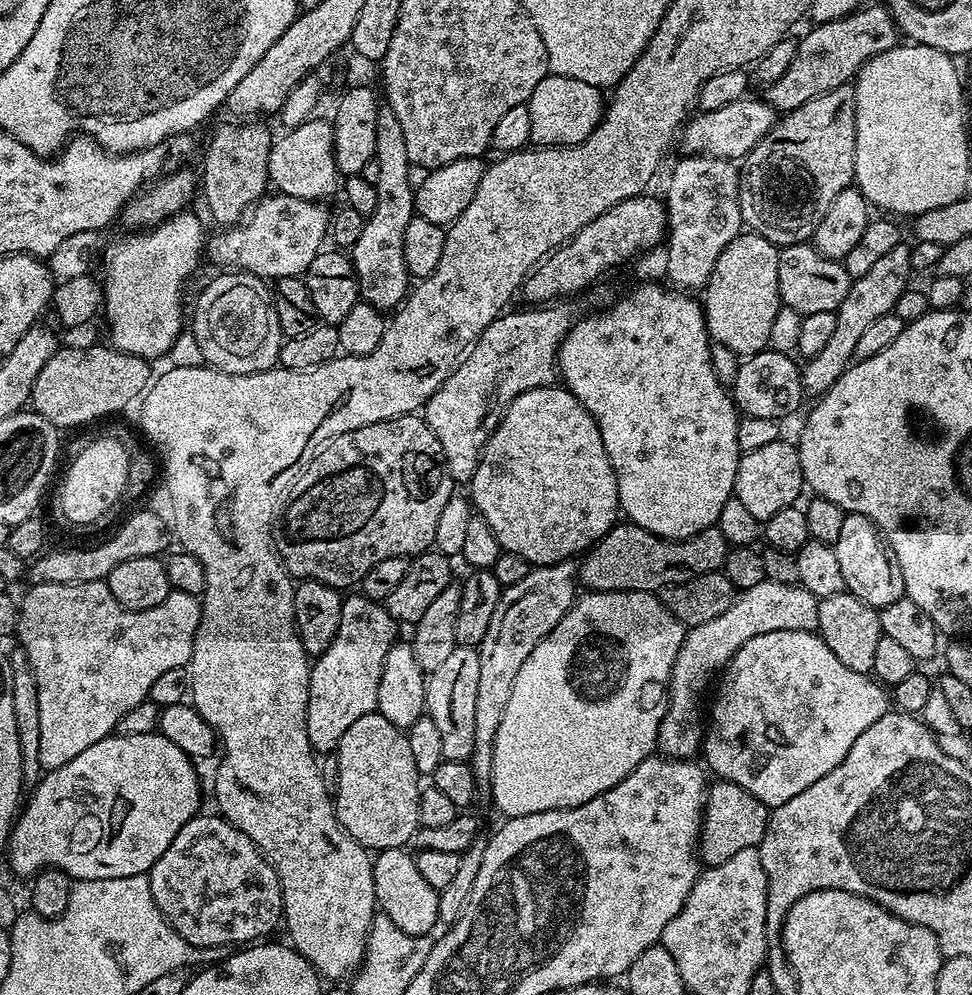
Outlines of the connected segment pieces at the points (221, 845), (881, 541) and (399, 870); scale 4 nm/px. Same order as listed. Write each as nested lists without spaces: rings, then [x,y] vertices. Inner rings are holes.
[[[197,814],[193,820],[186,822],[186,826],[182,826],[182,830],[178,830],[174,842],[170,842],[170,846],[166,846],[166,854],[162,854],[162,858],[158,858],[158,862],[154,862],[154,866],[146,873],[150,882],[150,894],[154,894],[154,902],[158,902],[158,910],[162,910],[166,922],[170,922],[172,929],[183,940],[193,944],[195,948],[222,946],[223,943],[232,943],[237,946],[251,945],[261,938],[269,937],[266,935],[275,930],[276,924],[278,928],[281,923],[284,915],[284,903],[282,902],[282,890],[278,882],[278,874],[270,861],[266,859],[264,853],[252,841],[251,836],[242,834],[242,830],[238,830],[231,822],[225,820],[219,814],[213,814],[213,816],[204,815]]]
[[[853,512],[845,515],[838,542],[834,545],[842,569],[844,587],[877,610],[890,606],[890,602],[905,599],[902,570],[894,550],[889,548],[880,529],[870,518]]]
[[[407,847],[402,848],[382,848],[375,853],[374,859],[372,861],[372,873],[374,874],[374,894],[376,895],[376,903],[378,905],[379,911],[386,917],[390,918],[390,922],[394,922],[394,926],[398,926],[398,930],[402,930],[402,934],[414,934],[415,936],[427,936],[433,930],[432,927],[437,927],[440,924],[440,915],[438,914],[438,898],[440,893],[437,888],[430,886],[430,882],[426,882],[426,878],[422,878],[422,874],[418,871],[418,866],[416,865],[415,855]]]

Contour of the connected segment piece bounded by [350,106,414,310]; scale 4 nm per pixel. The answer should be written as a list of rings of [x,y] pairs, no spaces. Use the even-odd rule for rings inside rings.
[[[387,106],[381,107],[378,114],[375,142],[378,206],[374,208],[374,214],[365,219],[362,234],[350,250],[350,259],[352,269],[356,271],[356,284],[360,287],[360,300],[381,310],[395,310],[404,303],[410,292],[410,277],[406,258],[402,254],[402,240],[406,238],[406,226],[410,226],[414,215],[414,189],[410,186],[406,137],[402,135],[402,125],[398,123],[398,118],[394,118],[391,108]]]

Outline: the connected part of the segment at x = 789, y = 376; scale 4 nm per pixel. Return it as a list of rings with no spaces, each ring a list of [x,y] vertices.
[[[765,350],[747,357],[741,363],[738,374],[730,386],[730,395],[743,415],[770,418],[780,422],[783,421],[783,416],[799,410],[800,399],[805,399],[806,393],[800,377],[801,365],[796,365],[792,359],[789,353]]]

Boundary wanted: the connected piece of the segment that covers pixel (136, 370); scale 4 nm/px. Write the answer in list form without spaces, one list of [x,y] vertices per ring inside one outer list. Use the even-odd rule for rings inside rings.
[[[96,344],[93,348],[57,347],[56,353],[42,366],[38,378],[34,378],[31,411],[46,418],[57,429],[80,428],[92,424],[103,416],[120,412],[132,399],[143,397],[153,379],[153,365],[134,354]]]

